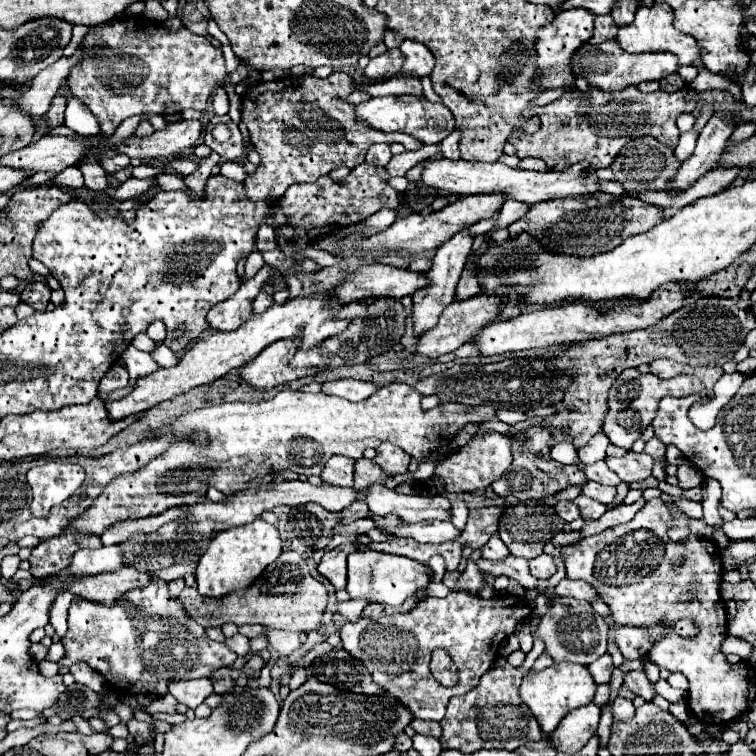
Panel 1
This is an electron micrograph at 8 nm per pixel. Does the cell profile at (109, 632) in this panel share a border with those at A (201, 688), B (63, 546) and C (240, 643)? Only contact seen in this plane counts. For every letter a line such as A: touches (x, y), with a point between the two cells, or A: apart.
A: touches (185, 679)
B: apart
C: touches (230, 649)

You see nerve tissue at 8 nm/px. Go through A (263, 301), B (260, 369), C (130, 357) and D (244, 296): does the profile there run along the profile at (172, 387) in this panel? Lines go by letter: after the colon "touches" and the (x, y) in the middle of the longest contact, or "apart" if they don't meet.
A: touches (262, 312)
B: touches (265, 348)
C: touches (139, 378)
D: touches (237, 328)

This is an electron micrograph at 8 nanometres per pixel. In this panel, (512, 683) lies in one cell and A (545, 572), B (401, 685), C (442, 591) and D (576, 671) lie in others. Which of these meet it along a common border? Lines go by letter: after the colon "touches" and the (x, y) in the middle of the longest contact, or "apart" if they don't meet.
A: apart
B: touches (464, 693)
C: apart
D: touches (528, 705)

